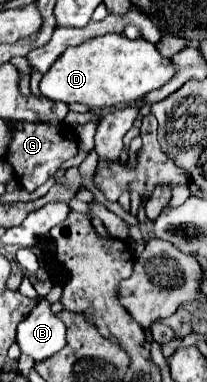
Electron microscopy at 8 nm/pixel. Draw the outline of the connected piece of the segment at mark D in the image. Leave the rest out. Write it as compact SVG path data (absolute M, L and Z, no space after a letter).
M108 33L82 45L68 47L50 67L50 71L44 73L40 81L40 91L52 101L84 103L102 109L136 103L146 93L166 85L174 73L176 67L172 65L172 59L162 57L156 45L148 43L146 39L132 41L122 33Z

